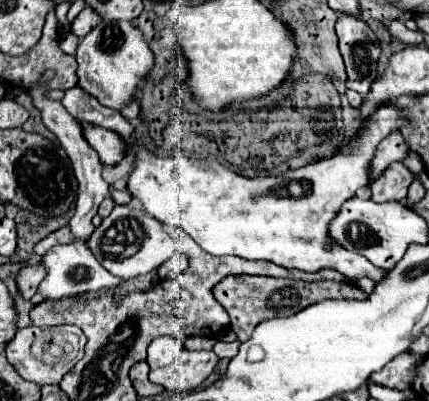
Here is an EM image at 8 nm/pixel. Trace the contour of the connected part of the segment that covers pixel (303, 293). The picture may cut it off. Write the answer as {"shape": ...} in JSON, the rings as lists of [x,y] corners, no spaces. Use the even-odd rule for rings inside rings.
{"shape":[[[227,276],[213,288],[213,296],[231,316],[231,330],[237,334],[239,342],[245,342],[251,336],[251,330],[267,318],[275,316],[293,316],[299,310],[307,308],[325,298],[365,298],[367,294],[355,284],[347,282],[303,282],[291,278],[271,278],[271,276]]]}

